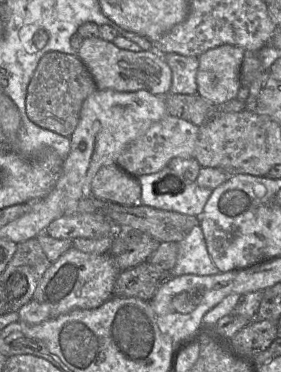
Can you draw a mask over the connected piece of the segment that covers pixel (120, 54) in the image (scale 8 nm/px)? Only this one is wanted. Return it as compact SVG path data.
M86 38L78 49L78 57L89 70L99 90L125 93L145 90L161 97L170 92L171 69L163 55L153 49L133 52L120 49L113 42L102 38Z

